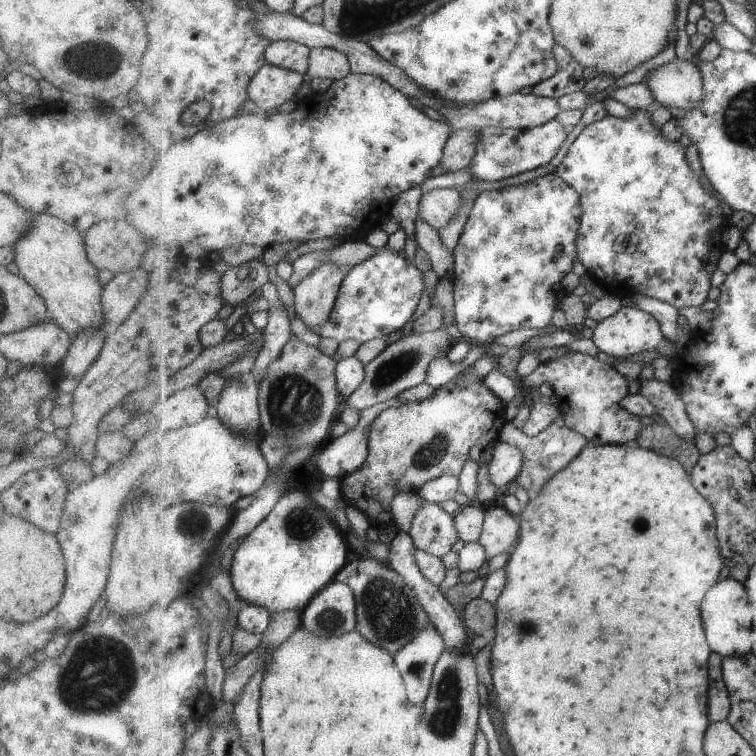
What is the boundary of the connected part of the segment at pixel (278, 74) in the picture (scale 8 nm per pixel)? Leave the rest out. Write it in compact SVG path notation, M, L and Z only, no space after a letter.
M265 63L249 84L249 99L262 110L271 112L293 98L304 81L306 76L301 72Z

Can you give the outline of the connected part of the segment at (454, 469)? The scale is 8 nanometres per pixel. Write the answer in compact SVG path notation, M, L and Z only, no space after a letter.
M453 379L451 382L445 384L445 386L438 388L431 398L408 402L407 404L400 404L399 406L392 406L387 410L384 410L371 424L371 430L368 437L369 456L367 457L367 462L365 462L357 472L353 472L353 474L349 474L347 478L343 478L344 496L347 496L351 504L368 514L372 526L375 529L380 531L389 528L391 524L395 524L395 518L393 518L393 499L399 492L420 491L430 480L436 479L439 476L455 475L458 477L461 472L463 472L463 468L465 468L465 462L470 460L471 450L473 450L475 446L478 446L478 448L482 450L483 448L489 448L489 446L493 446L493 444L499 442L499 438L501 438L501 430L503 430L505 423L508 422L507 418L505 418L505 405L503 406L503 401L504 400L501 400L500 396L497 396L496 392L493 392L492 388L489 388L488 384L485 384L484 380L481 380L481 382L477 380L477 382L473 382L473 384L465 384L465 382L459 382L459 380Z

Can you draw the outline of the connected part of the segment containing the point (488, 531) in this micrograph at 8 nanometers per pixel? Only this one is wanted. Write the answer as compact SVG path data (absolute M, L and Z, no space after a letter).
M486 506L484 531L478 540L487 550L487 558L495 558L516 547L521 538L521 522L502 506Z

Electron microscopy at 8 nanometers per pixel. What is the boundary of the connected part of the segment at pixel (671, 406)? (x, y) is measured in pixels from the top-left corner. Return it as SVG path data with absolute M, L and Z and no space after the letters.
M656 377L639 380L641 394L655 404L659 415L674 428L681 438L695 442L697 431L687 414L687 404L683 402L681 390L673 383L663 382Z

